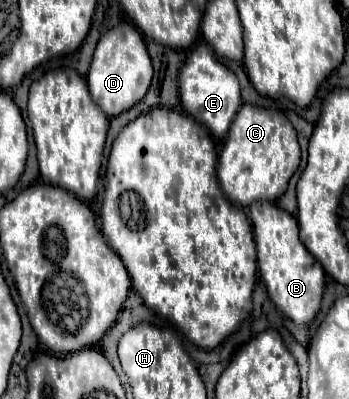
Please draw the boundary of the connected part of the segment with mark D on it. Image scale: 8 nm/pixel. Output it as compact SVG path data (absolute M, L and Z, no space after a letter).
M122 21L110 31L106 31L96 45L88 71L88 89L98 107L102 107L102 111L108 117L120 115L122 111L130 109L136 101L144 97L144 93L150 87L150 81L152 81L152 59L146 51L146 43L140 31L128 21Z

